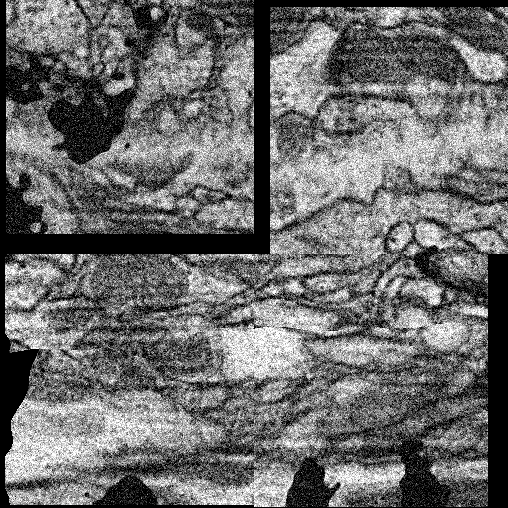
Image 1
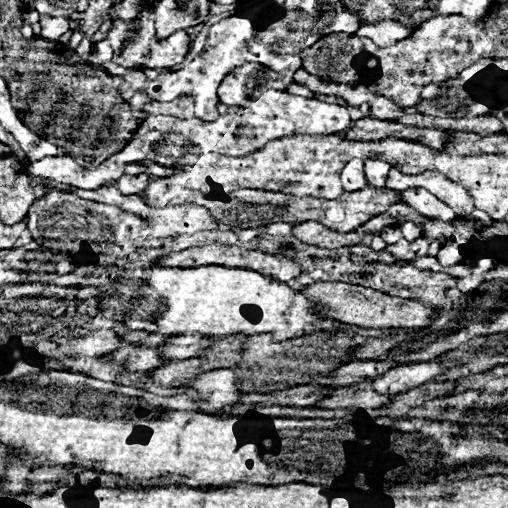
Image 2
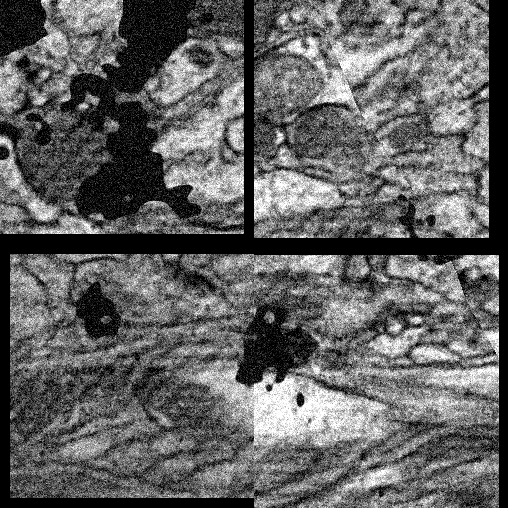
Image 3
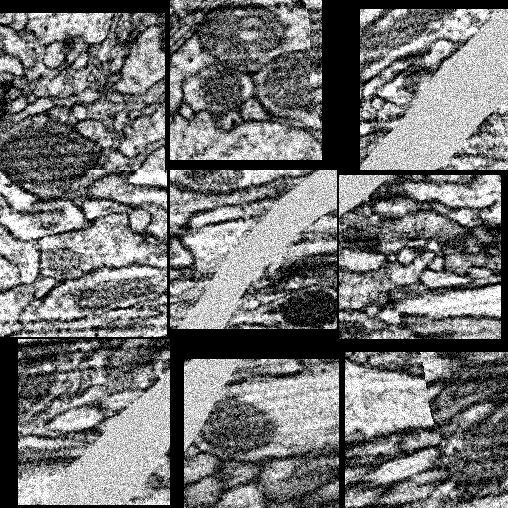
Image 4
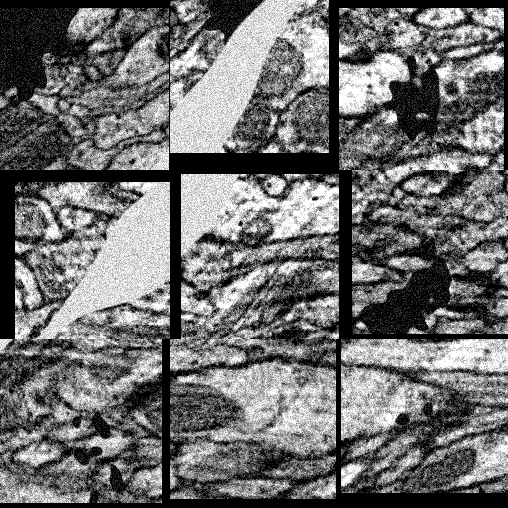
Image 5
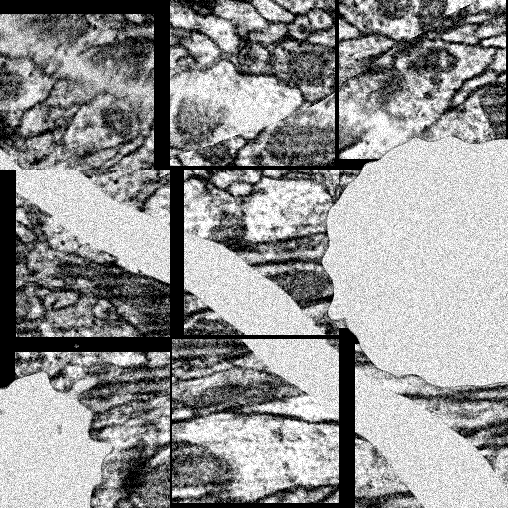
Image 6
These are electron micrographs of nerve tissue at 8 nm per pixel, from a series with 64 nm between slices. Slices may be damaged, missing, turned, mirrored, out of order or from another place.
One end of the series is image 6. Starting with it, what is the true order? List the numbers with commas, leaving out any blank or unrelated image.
6, 5, 4, 3, 2, 1

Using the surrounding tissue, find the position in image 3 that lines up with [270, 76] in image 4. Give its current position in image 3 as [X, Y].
[303, 127]

